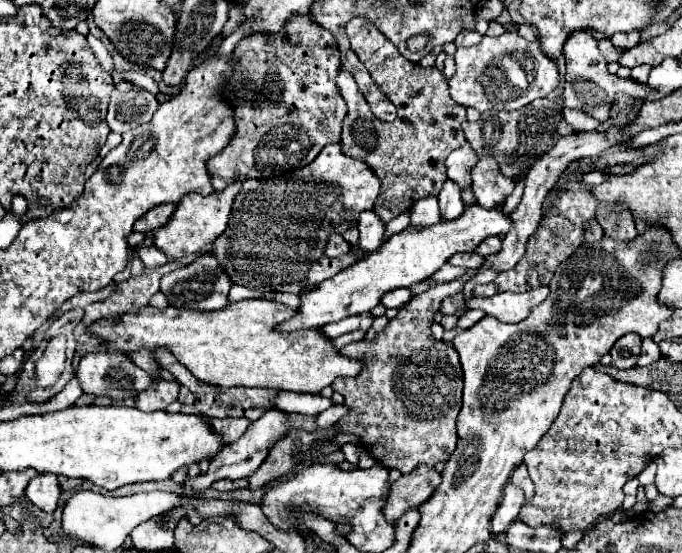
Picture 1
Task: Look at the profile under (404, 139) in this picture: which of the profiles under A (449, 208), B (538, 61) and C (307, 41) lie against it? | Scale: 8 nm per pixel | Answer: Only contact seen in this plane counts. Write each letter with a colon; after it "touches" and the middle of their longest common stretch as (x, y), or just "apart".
A: touches (442, 186)
B: touches (453, 98)
C: touches (344, 101)

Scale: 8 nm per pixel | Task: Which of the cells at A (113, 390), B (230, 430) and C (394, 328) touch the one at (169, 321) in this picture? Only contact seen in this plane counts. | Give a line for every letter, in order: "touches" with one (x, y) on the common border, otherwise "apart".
A: touches (119, 351)
B: apart
C: touches (350, 357)

